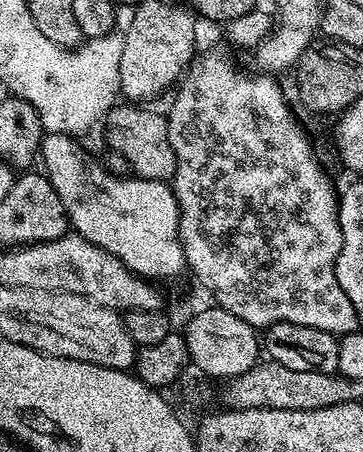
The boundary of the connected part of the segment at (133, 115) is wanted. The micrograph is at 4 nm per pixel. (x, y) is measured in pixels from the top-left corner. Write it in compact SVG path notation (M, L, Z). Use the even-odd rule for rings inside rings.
M126 101L111 107L104 115L106 139L110 142L111 149L131 167L129 170L135 176L142 179L173 180L176 153L172 153L172 141L168 141L166 115L157 115L146 107L149 106L131 105Z

